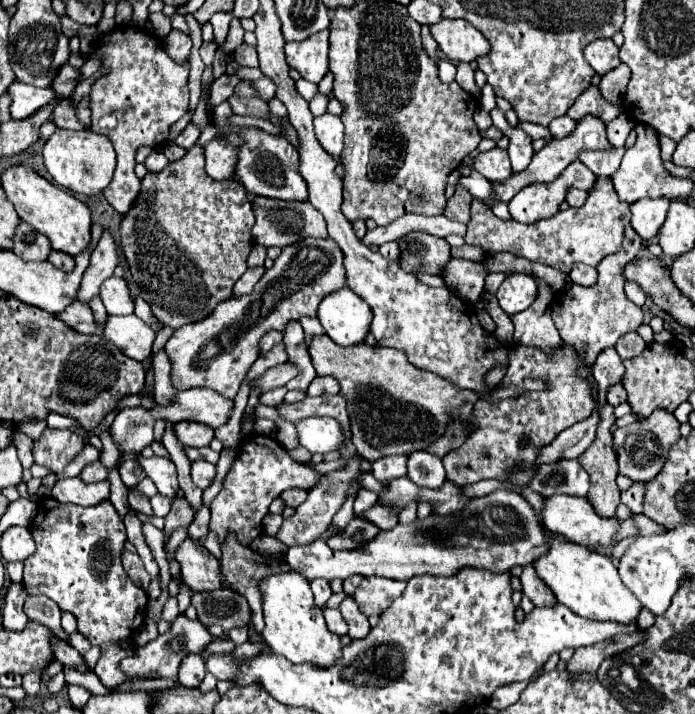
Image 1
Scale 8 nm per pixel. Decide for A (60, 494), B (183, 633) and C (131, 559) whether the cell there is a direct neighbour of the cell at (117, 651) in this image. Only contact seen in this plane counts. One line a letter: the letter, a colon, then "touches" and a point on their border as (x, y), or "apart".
A: touches (77, 504)
B: touches (122, 661)
C: touches (127, 573)

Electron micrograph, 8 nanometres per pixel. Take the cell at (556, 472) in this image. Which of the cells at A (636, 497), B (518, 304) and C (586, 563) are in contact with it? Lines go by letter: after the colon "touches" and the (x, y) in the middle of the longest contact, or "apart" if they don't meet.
A: apart
B: apart
C: apart

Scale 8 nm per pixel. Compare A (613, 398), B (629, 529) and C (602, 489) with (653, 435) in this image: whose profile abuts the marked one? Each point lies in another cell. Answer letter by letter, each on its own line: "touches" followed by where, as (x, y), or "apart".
A: apart
B: apart
C: touches (614, 451)

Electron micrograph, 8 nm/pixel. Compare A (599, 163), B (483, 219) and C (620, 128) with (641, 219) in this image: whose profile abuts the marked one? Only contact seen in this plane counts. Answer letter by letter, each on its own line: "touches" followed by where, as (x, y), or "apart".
A: apart
B: touches (630, 214)
C: apart

